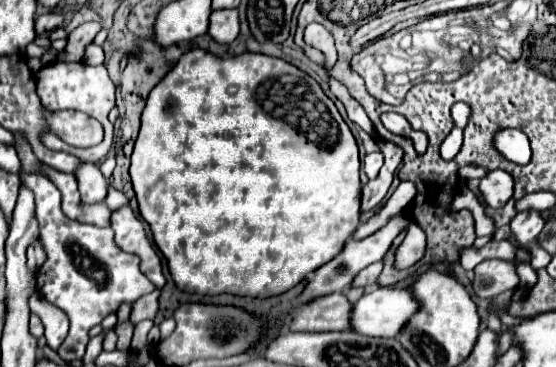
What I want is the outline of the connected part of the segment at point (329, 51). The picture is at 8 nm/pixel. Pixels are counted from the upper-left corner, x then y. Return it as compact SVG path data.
M310 23L304 33L304 41L312 47L316 47L325 57L324 68L326 73L331 67L334 67L338 54L334 44L334 38L320 23Z

